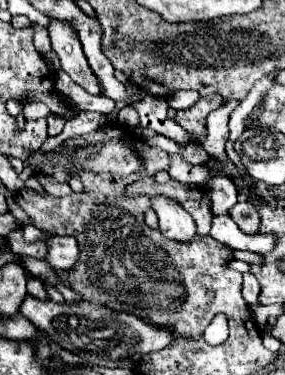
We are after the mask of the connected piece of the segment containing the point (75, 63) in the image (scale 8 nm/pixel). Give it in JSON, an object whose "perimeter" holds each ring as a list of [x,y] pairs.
{"perimeter":[[[51,20],[49,36],[51,36],[53,50],[57,52],[57,56],[61,60],[61,70],[65,74],[69,74],[73,82],[83,86],[89,94],[101,96],[103,88],[99,86],[97,76],[91,72],[91,66],[81,50],[81,44],[79,44],[79,38],[75,36],[75,32],[71,32],[71,28],[67,28],[67,24],[55,24],[55,20]]]}

